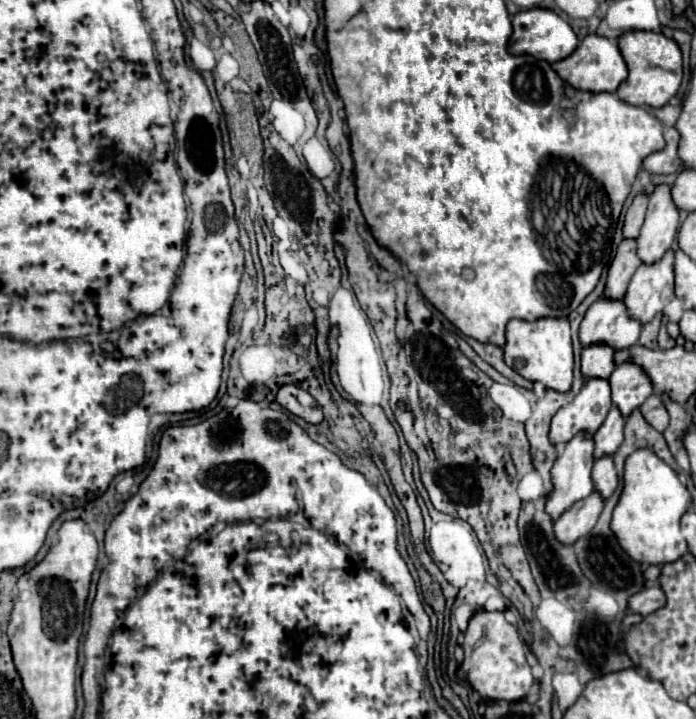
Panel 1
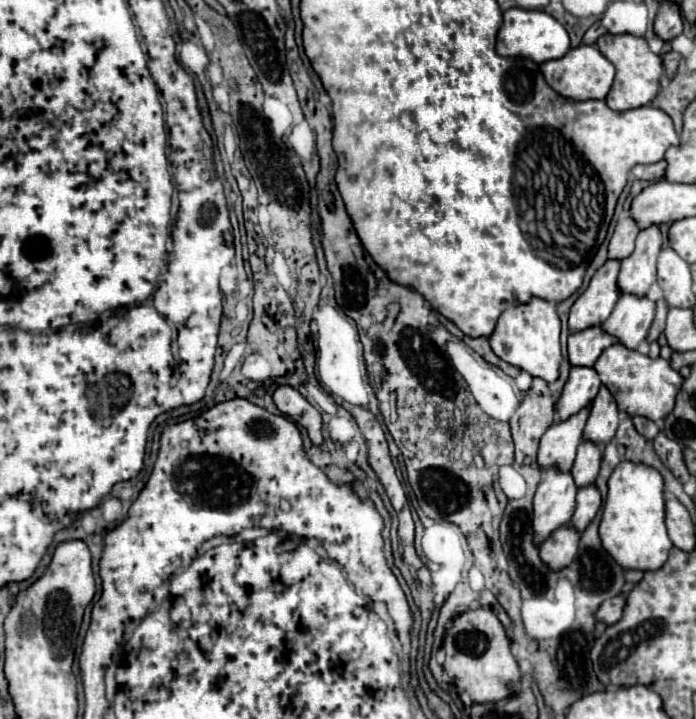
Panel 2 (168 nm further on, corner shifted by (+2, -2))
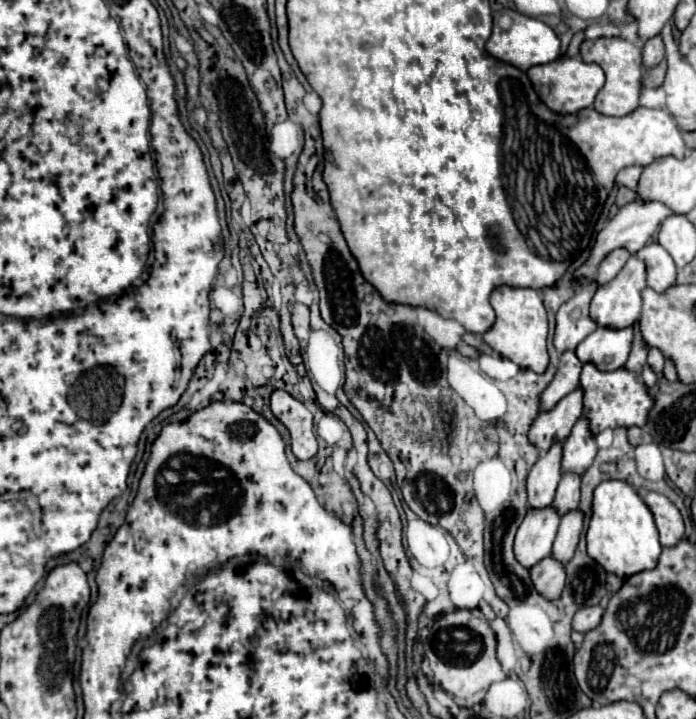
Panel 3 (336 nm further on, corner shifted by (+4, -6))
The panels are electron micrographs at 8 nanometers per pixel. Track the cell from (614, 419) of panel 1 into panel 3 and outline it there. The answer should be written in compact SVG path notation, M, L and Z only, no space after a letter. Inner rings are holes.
M564 474L558 484L552 508L560 516L564 516L566 512L576 510L578 502L580 502L580 476L578 474Z

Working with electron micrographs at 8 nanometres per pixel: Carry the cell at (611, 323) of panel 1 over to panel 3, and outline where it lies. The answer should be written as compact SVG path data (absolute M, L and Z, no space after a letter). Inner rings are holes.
M564 352L560 356L560 364L558 364L556 376L544 388L544 392L540 394L540 408L538 408L538 412L552 410L566 394L576 390L578 388L580 370L582 370L582 362L576 358L576 354L574 352Z

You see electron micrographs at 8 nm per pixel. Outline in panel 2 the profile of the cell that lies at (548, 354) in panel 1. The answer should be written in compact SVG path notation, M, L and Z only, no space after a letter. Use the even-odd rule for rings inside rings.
M532 298L526 306L508 306L498 318L496 330L490 336L490 346L498 358L528 372L530 376L554 382L560 374L562 348L560 348L560 318L554 302Z

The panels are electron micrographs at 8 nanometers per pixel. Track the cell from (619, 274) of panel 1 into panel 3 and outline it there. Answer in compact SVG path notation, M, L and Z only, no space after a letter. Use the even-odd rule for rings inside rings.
M584 284L566 304L558 310L558 322L554 330L554 348L558 354L574 350L590 332L596 330L596 322L588 316L588 306L598 284Z

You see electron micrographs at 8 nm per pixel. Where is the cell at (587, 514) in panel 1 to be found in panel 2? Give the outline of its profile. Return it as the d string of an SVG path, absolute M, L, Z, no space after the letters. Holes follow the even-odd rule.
M568 524L560 526L542 542L540 546L542 560L552 570L562 570L574 560L574 554L578 552L578 542L580 542L580 532L576 528Z

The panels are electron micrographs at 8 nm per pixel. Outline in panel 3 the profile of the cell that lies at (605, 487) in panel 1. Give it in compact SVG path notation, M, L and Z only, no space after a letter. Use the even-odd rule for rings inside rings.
M572 510L560 520L560 528L552 546L552 558L556 558L562 566L568 564L568 560L572 558L578 546L578 538L584 526L582 520L584 520L584 514L580 514L580 510Z

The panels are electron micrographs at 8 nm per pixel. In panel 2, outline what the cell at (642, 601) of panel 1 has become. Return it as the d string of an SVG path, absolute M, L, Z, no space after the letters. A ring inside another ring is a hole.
M614 596L614 598L606 600L598 610L598 620L606 622L606 624L616 624L624 614L624 606L626 606L624 596Z

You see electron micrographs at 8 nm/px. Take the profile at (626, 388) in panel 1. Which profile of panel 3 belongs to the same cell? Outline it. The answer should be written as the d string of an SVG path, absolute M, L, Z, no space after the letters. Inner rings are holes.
M580 418L562 444L562 472L584 474L594 462L596 452L598 448L594 442L594 434L588 430L586 418Z

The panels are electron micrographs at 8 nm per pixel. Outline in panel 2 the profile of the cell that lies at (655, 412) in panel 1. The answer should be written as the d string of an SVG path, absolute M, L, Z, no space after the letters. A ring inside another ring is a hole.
M632 416L632 420L634 420L636 430L638 430L642 436L646 436L646 438L654 438L654 436L660 432L658 426L656 426L652 420L644 418L644 416Z

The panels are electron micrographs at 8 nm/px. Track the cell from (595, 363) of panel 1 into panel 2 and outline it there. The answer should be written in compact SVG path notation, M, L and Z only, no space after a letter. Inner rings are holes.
M572 366L566 382L566 394L562 394L562 402L558 402L558 418L570 418L570 414L582 410L586 402L596 398L600 386L600 376L592 366Z

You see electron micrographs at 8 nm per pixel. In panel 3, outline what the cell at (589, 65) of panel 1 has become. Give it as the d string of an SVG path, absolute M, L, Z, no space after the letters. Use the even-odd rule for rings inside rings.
M558 58L550 64L532 66L528 72L528 78L540 96L540 100L556 114L576 114L582 108L590 108L594 104L594 98L598 90L604 86L604 72L598 64L586 64L580 58Z

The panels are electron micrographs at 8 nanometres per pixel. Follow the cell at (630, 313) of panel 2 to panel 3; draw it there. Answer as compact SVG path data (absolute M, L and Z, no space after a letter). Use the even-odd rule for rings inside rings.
M596 328L590 336L586 336L578 348L574 350L582 364L592 362L598 370L612 372L624 366L632 344L632 328L610 330Z

